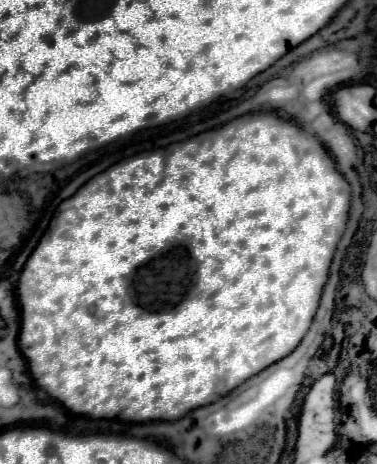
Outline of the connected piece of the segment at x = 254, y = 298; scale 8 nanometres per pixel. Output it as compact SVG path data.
M251 112L245 116L239 116L227 124L223 124L217 128L197 134L189 140L177 142L167 146L163 152L153 152L149 156L137 156L137 158L129 158L123 160L111 168L107 168L105 172L97 174L95 178L91 178L87 184L83 184L71 198L67 198L65 202L59 204L59 216L55 220L55 226L49 228L41 242L37 244L37 248L33 250L33 254L29 256L23 274L19 278L19 286L17 286L17 296L19 296L19 304L21 304L21 316L23 316L23 324L21 324L21 334L19 334L19 348L25 354L25 358L29 360L29 368L31 368L31 376L35 378L35 382L49 394L53 396L57 402L61 402L63 406L67 406L71 412L77 414L87 414L91 418L121 418L121 420L131 420L131 422L151 422L151 420L177 420L181 416L185 416L189 410L207 406L211 402L217 402L217 398L229 394L233 388L237 388L239 384L243 384L247 378L259 374L261 370L265 370L267 366L275 364L277 360L289 356L299 342L303 340L303 336L307 334L313 316L317 312L319 306L319 298L323 292L323 286L329 278L329 266L335 254L335 248L347 228L347 220L349 220L349 204L351 204L351 186L347 180L343 180L343 174L337 172L335 168L335 160L329 156L327 148L319 142L319 138L311 132L307 132L301 126L295 126L295 122L285 120L281 116L277 116L275 112Z

